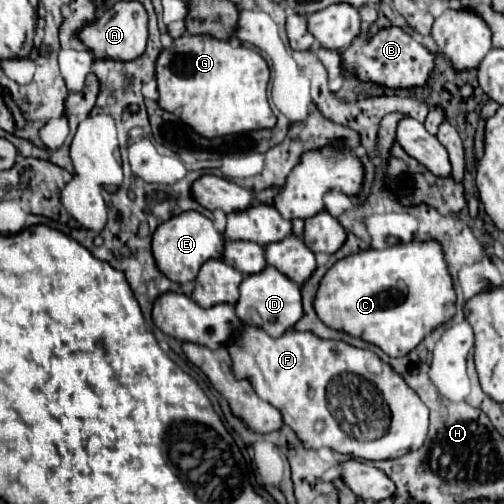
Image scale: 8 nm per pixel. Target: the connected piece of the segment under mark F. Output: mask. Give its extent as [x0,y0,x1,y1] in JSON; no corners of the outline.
[228,325,428,461]

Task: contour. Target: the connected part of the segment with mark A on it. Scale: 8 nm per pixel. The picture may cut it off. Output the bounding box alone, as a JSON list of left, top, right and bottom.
[78,1,148,61]

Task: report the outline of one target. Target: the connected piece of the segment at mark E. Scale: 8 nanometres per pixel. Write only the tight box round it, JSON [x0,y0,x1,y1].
[152,211,222,283]

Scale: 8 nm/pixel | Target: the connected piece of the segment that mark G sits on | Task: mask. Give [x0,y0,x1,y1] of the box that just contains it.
[156,35,276,139]

